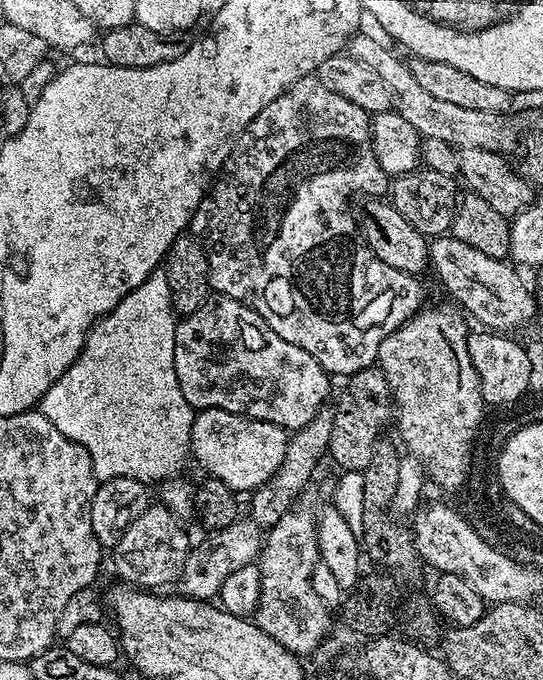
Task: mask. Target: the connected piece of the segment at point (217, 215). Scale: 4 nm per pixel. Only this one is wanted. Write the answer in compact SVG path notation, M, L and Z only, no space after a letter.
M315 75L302 77L298 82L294 82L294 86L286 89L281 96L274 98L274 102L270 102L270 106L266 106L266 110L262 110L262 114L254 117L250 126L246 126L246 130L242 130L242 134L236 139L226 158L224 167L213 179L202 202L192 215L191 235L195 236L204 253L208 255L209 289L213 293L229 296L250 306L268 323L270 330L278 334L278 338L286 338L286 342L294 342L294 346L309 352L333 377L347 378L356 372L361 372L364 368L373 367L377 363L376 355L380 343L390 334L394 334L394 330L398 330L411 316L421 311L425 303L423 302L424 292L419 284L421 281L406 272L399 272L386 266L375 257L370 260L370 264L362 264L362 276L354 276L352 288L326 288L326 276L320 276L320 262L334 262L334 258L350 256L348 244L357 235L358 220L353 213L352 216L348 213L348 196L361 192L361 197L364 198L380 198L389 191L389 188L390 178L382 170L382 166L378 166L378 158L372 149L372 125L369 112L362 110L362 106L354 106L350 98L342 98L342 94L327 88Z

